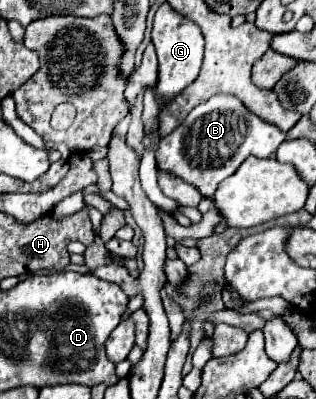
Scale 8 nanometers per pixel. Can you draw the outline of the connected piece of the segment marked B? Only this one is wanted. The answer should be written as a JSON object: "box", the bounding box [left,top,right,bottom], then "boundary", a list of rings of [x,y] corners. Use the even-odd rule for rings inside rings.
{"box":[156,93,286,201],"boundary":[[[220,93],[194,107],[180,127],[160,139],[156,149],[156,165],[158,171],[180,177],[182,181],[194,185],[202,197],[212,201],[218,185],[230,177],[246,157],[254,155],[266,159],[284,139],[286,135],[276,125],[270,125],[250,113],[238,97]]]}

